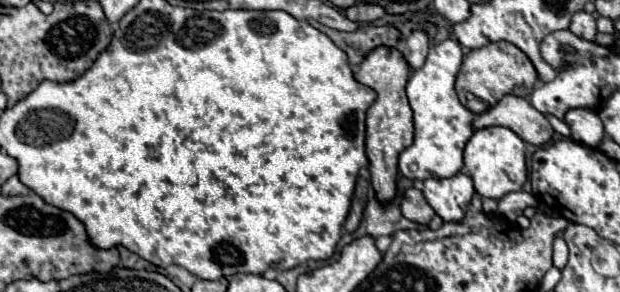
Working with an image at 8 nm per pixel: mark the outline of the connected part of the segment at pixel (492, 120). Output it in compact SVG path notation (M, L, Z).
M504 95L492 109L476 115L474 119L474 129L492 125L508 127L526 143L532 143L536 147L548 143L554 135L552 125L548 127L546 115L536 111L526 99L516 95Z

